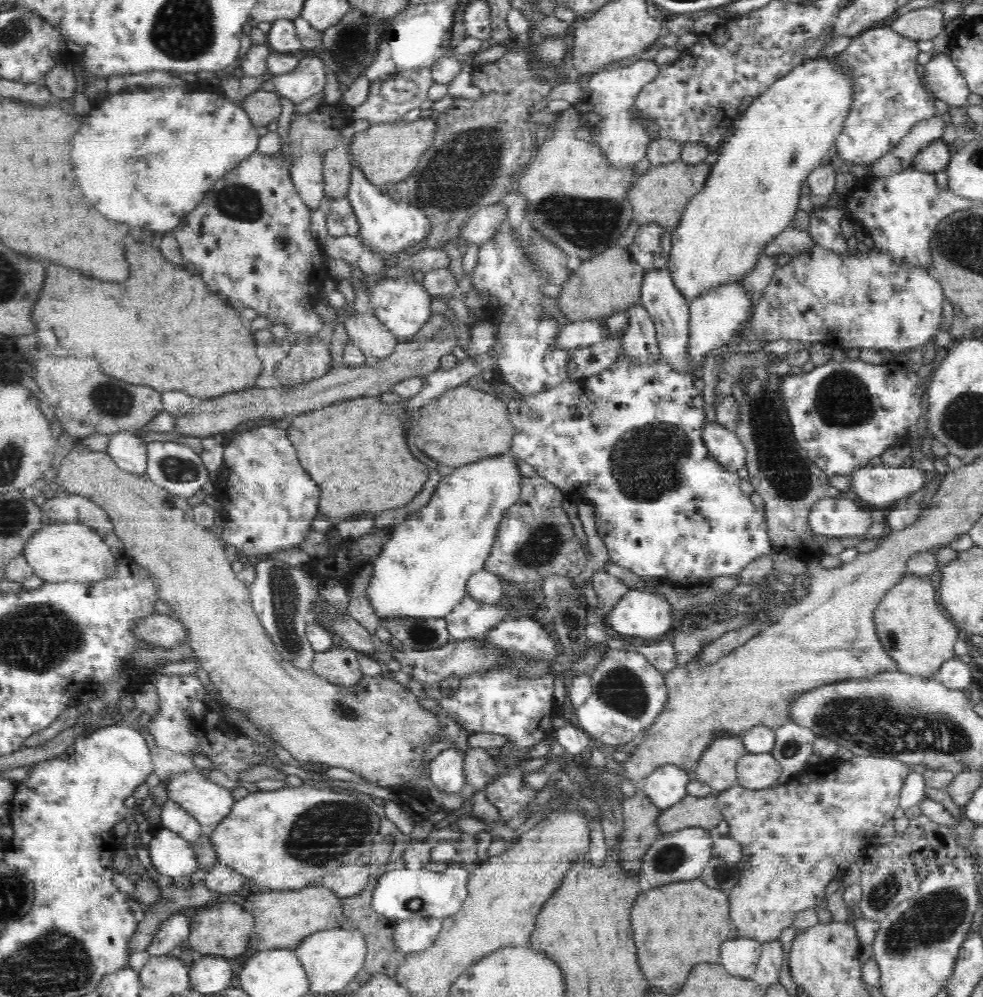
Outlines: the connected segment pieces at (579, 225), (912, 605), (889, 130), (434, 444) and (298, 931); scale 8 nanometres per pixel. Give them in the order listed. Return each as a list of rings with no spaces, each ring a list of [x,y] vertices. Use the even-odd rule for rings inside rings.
[[[571,107],[560,113],[560,120],[551,129],[550,137],[544,144],[537,145],[533,160],[517,181],[516,190],[527,200],[525,222],[544,233],[544,236],[561,248],[574,262],[590,260],[616,245],[622,232],[634,219],[628,193],[640,178],[634,173],[636,165],[614,165],[594,140],[584,141],[576,138],[574,131],[579,125],[580,116],[578,107]]]
[[[906,574],[884,594],[874,611],[876,634],[899,672],[931,677],[956,655],[954,643],[963,635],[936,603],[936,594],[929,578]]]
[[[870,27],[851,38],[850,45],[835,56],[834,63],[852,83],[852,102],[850,112],[842,132],[835,137],[834,150],[842,160],[849,164],[871,166],[878,158],[892,150],[918,122],[936,116],[935,96],[923,83],[923,78],[917,73],[917,58],[920,54],[917,42],[907,36],[898,34],[892,27]]]
[[[458,385],[428,401],[416,418],[418,436],[416,446],[434,458],[445,470],[476,463],[490,456],[505,455],[513,443],[514,427],[508,408],[493,394],[470,385]]]
[[[321,883],[301,889],[253,893],[241,900],[241,903],[253,914],[254,928],[250,946],[258,951],[295,948],[306,937],[336,927],[341,913],[341,899]]]

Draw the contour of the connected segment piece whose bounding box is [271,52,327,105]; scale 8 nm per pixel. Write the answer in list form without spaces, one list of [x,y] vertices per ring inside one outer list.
[[[312,52],[312,56],[300,60],[296,70],[271,76],[271,79],[280,97],[286,97],[298,105],[315,94],[324,92],[326,75],[323,61],[316,52]]]

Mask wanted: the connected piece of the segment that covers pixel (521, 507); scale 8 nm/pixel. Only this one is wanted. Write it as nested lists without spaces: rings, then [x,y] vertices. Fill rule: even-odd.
[[[523,477],[520,480],[518,500],[503,513],[484,570],[492,572],[501,580],[516,583],[523,595],[532,597],[542,594],[545,576],[560,574],[573,578],[581,574],[588,558],[562,507],[564,499],[558,488],[542,477]]]

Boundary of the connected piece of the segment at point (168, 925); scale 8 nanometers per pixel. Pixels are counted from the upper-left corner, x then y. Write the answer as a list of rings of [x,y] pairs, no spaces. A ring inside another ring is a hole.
[[[184,914],[169,916],[159,925],[146,951],[152,957],[167,955],[177,946],[185,945],[189,938],[188,934],[190,934],[190,920]]]

